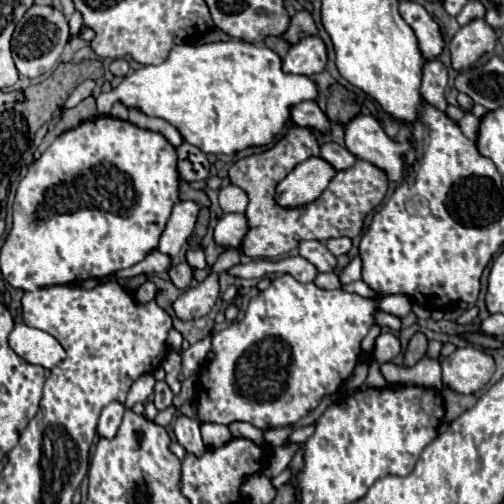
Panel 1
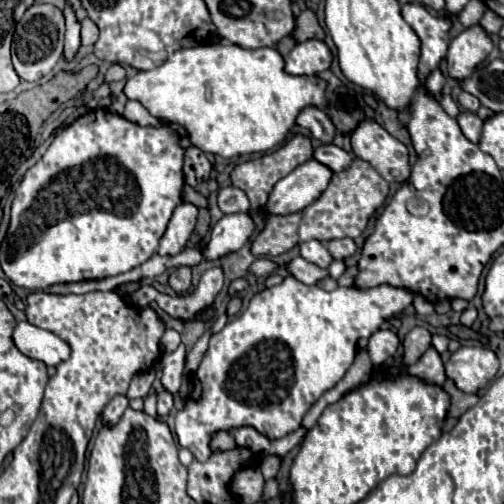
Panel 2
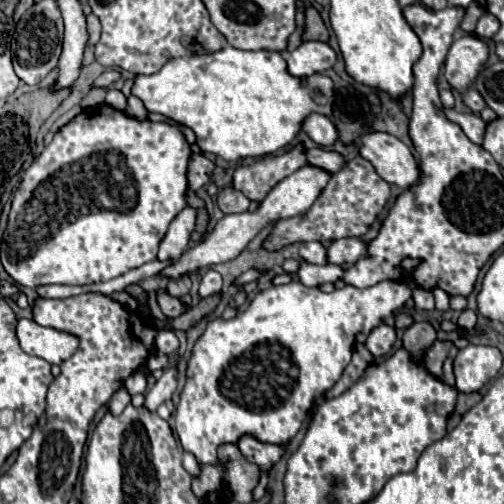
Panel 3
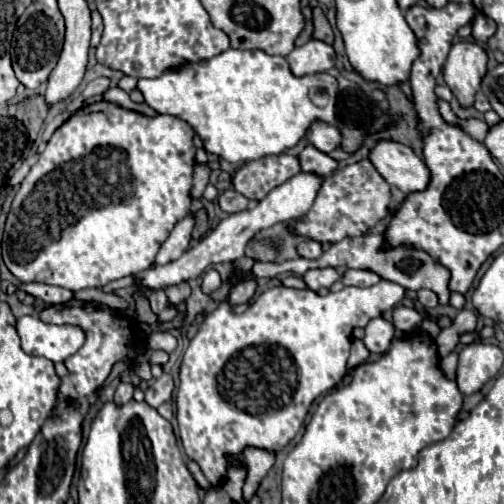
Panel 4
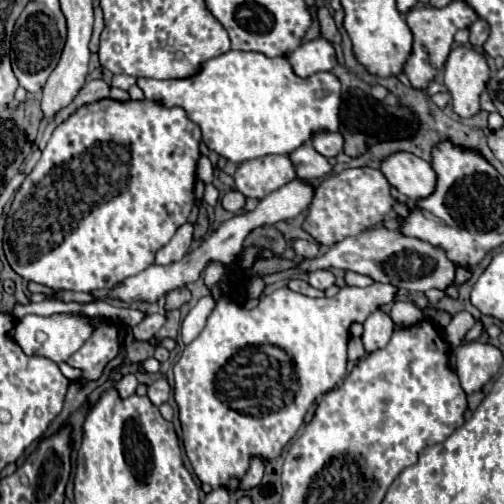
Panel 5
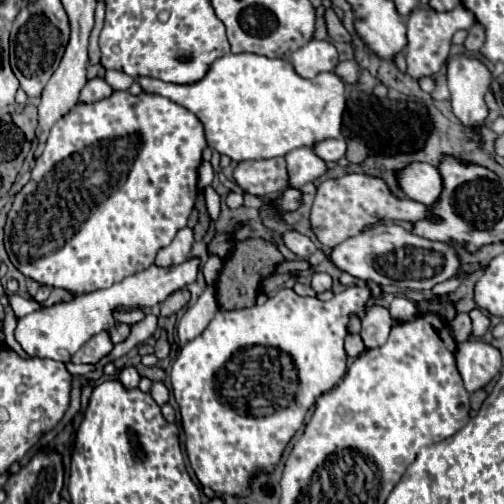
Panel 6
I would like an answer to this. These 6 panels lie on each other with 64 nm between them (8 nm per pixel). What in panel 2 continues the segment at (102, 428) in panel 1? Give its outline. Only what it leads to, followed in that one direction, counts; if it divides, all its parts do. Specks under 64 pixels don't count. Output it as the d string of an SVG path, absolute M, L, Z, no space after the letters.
M114 396L114 398L106 404L106 408L104 408L104 412L102 412L102 426L112 428L112 426L122 418L122 414L124 414L126 408L128 408L128 398L126 398L126 396Z

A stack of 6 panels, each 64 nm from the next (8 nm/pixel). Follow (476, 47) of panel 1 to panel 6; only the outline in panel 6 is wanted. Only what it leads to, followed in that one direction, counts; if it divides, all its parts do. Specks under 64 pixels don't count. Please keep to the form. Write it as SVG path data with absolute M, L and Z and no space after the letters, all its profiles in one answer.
M456 54L448 60L446 82L452 94L452 110L462 124L472 126L486 118L484 94L488 92L490 80L492 74L484 62L470 54Z

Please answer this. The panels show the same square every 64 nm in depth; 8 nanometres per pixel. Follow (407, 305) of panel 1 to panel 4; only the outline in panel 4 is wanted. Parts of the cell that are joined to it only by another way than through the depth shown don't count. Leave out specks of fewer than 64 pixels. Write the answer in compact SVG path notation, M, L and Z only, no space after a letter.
M380 280L370 288L344 286L340 292L330 292L326 296L310 288L296 290L276 286L260 294L242 314L232 314L230 304L222 302L220 308L202 322L180 366L176 420L186 456L198 462L208 482L216 486L226 474L226 456L242 460L244 446L258 446L274 452L282 450L298 434L310 404L318 396L330 392L346 374L354 328L366 328L370 320L382 316L386 310L394 310L404 298L406 290L400 284Z

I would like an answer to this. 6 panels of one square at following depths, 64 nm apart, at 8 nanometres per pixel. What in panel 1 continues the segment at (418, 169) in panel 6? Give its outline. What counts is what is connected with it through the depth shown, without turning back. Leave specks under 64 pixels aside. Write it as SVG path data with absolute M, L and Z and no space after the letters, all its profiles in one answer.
M364 114L354 116L348 124L344 124L344 142L356 158L372 162L374 166L382 168L390 180L400 182L400 156L406 152L406 146L388 138L386 132L380 128L378 120Z

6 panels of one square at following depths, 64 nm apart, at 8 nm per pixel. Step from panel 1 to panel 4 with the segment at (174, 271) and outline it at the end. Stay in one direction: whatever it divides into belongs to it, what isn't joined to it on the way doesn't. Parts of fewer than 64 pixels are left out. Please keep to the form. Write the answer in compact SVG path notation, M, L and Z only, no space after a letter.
M182 282L182 284L176 284L176 286L168 286L164 292L166 292L170 304L180 304L182 300L186 300L190 296L190 284Z

